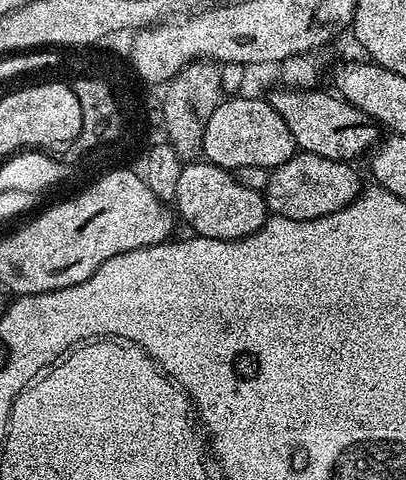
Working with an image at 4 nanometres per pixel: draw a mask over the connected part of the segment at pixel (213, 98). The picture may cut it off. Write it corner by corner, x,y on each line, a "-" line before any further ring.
210,61
191,63
183,67
162,88
163,127
167,130
165,139
175,147
183,161
194,160
202,152
205,125
209,125
213,109
217,109
217,105
225,98
219,69
220,64

